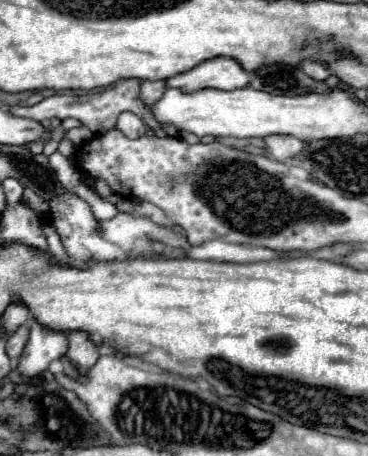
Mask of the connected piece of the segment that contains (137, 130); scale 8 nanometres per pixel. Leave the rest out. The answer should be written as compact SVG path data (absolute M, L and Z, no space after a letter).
M130 111L120 113L118 123L116 123L116 129L120 129L126 137L132 137L132 139L146 135L146 131L148 131L146 123L136 113L130 113Z

